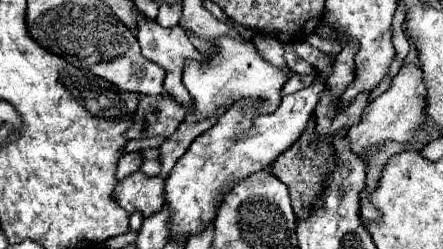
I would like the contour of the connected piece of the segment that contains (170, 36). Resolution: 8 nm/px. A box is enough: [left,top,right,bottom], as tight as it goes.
[136,16,204,106]

